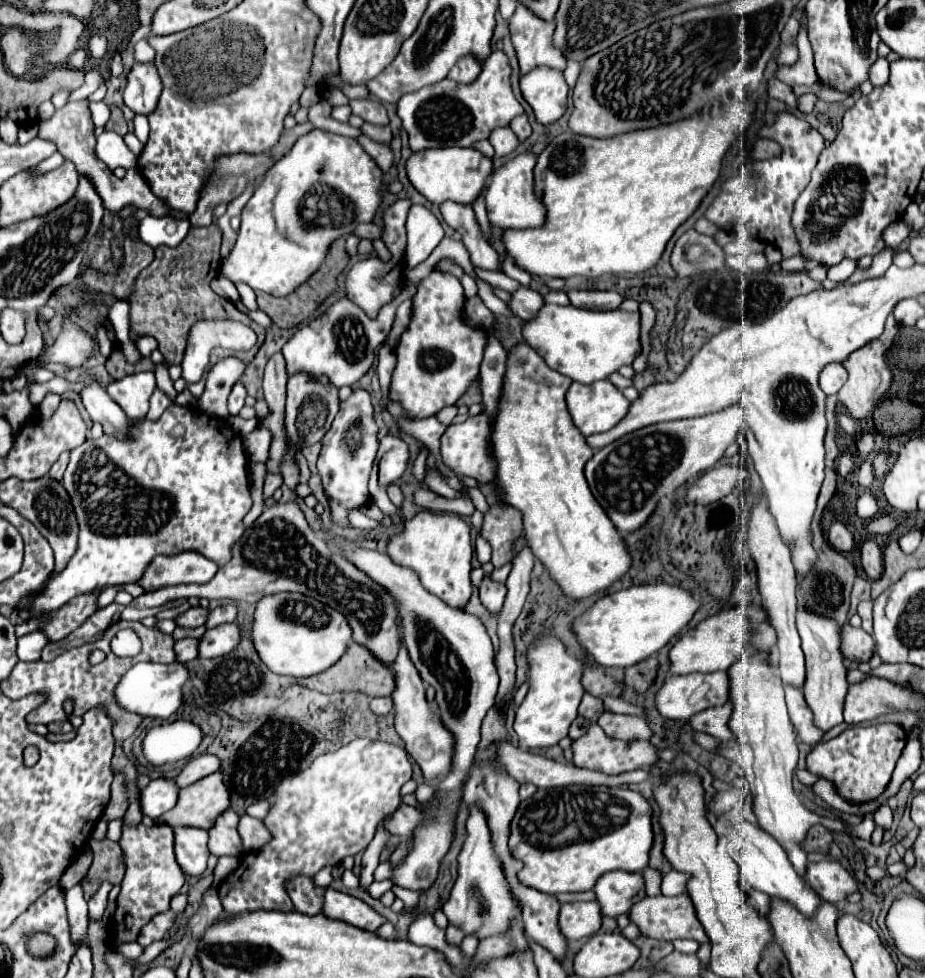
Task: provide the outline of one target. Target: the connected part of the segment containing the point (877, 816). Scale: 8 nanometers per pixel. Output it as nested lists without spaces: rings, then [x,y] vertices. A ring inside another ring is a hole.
[[[882,805],[882,807],[874,813],[874,823],[876,823],[878,827],[882,827],[884,831],[890,829],[890,825],[892,825],[892,811],[890,811],[888,805]]]

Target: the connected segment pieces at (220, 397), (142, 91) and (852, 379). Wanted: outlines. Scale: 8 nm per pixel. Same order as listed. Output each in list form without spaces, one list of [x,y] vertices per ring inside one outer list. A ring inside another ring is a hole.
[[[228,357],[228,359],[222,359],[220,363],[216,363],[208,371],[204,393],[196,401],[200,411],[210,415],[210,417],[216,417],[216,419],[228,418],[230,389],[242,377],[244,369],[246,369],[246,365],[240,359],[236,359],[236,357]]]
[[[136,63],[128,73],[124,105],[136,115],[150,115],[162,93],[162,81],[152,63]]]
[[[890,315],[886,321],[886,329],[882,333],[882,337],[878,341],[872,341],[870,345],[864,345],[862,349],[854,351],[848,361],[844,361],[844,369],[848,371],[848,381],[842,385],[842,389],[826,399],[826,419],[828,423],[827,433],[825,436],[826,459],[834,461],[838,457],[838,446],[836,444],[836,435],[838,427],[836,427],[836,417],[834,417],[834,407],[838,401],[842,401],[842,405],[846,407],[848,415],[852,419],[864,419],[872,413],[872,409],[881,398],[886,395],[890,381],[892,381],[892,373],[890,367],[886,365],[886,353],[893,347],[896,337],[899,335],[900,326],[896,323],[896,319]]]

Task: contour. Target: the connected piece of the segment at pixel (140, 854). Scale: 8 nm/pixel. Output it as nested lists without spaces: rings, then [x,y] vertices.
[[[140,825],[140,827],[124,827],[120,845],[124,849],[126,861],[126,877],[122,881],[122,891],[118,895],[118,909],[114,915],[114,945],[118,941],[134,941],[142,925],[150,921],[150,917],[164,913],[170,909],[170,899],[184,885],[184,871],[176,863],[174,857],[174,831],[168,825]]]

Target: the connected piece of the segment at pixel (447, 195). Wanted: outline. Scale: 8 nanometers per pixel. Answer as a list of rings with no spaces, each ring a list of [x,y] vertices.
[[[442,147],[442,149],[422,149],[412,153],[406,159],[406,173],[410,183],[416,187],[432,203],[442,201],[456,201],[470,205],[480,191],[486,189],[486,181],[492,173],[492,161],[482,155],[478,149],[464,149],[464,147]]]

